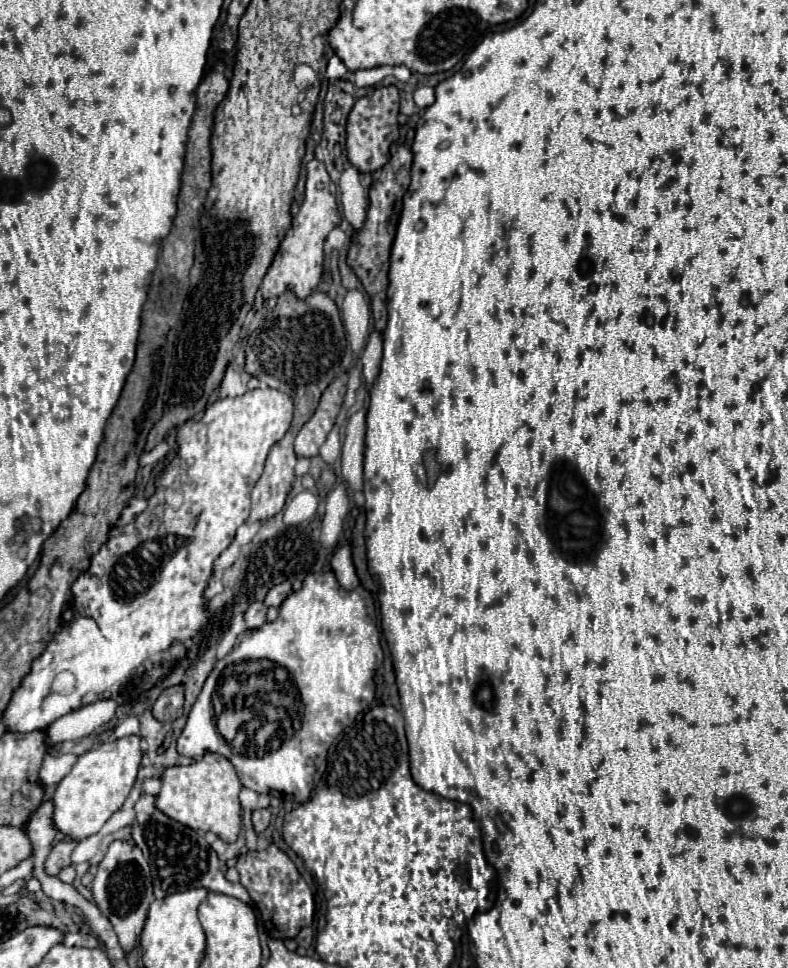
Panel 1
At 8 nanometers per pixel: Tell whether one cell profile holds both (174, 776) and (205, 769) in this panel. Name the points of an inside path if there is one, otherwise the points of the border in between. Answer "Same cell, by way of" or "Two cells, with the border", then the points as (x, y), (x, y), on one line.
Same cell, by way of (173, 772)

